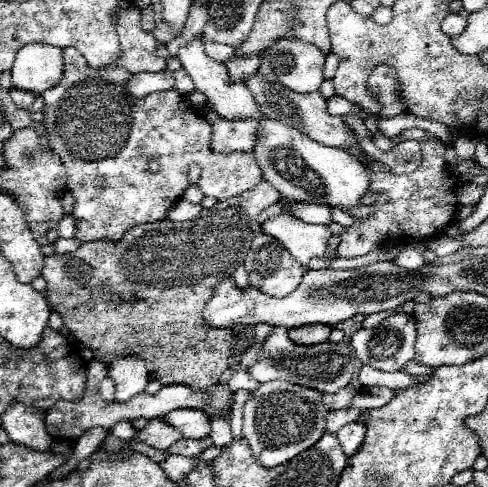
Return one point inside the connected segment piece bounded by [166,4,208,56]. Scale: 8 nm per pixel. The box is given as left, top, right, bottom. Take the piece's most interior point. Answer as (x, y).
(198, 17)

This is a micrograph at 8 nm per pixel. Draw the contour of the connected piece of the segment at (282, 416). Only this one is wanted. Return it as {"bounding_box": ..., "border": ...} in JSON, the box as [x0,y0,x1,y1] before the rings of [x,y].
{"bounding_box":[244,380,328,466],"border":[[[274,380],[260,384],[254,398],[244,404],[244,438],[260,466],[280,466],[300,452],[314,446],[324,434],[324,414],[328,408],[320,402],[320,394],[312,388],[290,384],[286,380]]]}

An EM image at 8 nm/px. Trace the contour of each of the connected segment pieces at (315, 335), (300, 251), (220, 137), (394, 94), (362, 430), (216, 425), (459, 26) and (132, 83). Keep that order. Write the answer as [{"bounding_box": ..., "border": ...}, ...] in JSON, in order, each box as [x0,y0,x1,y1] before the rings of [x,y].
[{"bounding_box":[290,324,330,346],"border":[[[306,324],[300,328],[292,328],[290,330],[290,340],[294,344],[304,344],[304,346],[312,346],[312,344],[320,344],[326,342],[330,336],[330,326],[326,324]]]},{"bounding_box":[262,212,336,264],"border":[[[286,212],[268,218],[262,224],[262,232],[280,240],[284,244],[284,248],[300,262],[300,264],[308,264],[310,258],[320,256],[320,258],[336,258],[336,254],[328,254],[326,246],[328,246],[328,238],[332,236],[332,232],[326,226],[316,226],[316,224],[306,224],[298,218],[288,216]]]},{"bounding_box":[212,120,256,152],"border":[[[216,120],[212,124],[212,150],[216,152],[234,152],[234,150],[252,150],[256,138],[254,120]]]},{"bounding_box":[368,64,406,120],"border":[[[378,64],[368,78],[368,90],[376,96],[376,100],[382,106],[382,110],[378,114],[380,120],[406,114],[404,100],[398,94],[398,76],[396,76],[396,70],[392,66]]]},{"bounding_box":[338,422,366,456],"border":[[[352,422],[352,424],[346,424],[338,430],[338,442],[344,450],[346,456],[354,456],[356,450],[364,444],[364,438],[366,438],[366,426],[364,424],[358,424],[358,422]]]},{"bounding_box":[212,418,234,446],"border":[[[212,418],[212,440],[216,446],[228,446],[234,440],[234,436],[230,432],[230,420]]]},{"bounding_box":[442,14,466,36],"border":[[[448,14],[446,18],[444,18],[444,22],[442,22],[442,30],[448,34],[448,36],[456,36],[456,34],[460,34],[462,30],[466,28],[466,20],[462,18],[462,16],[458,16],[458,14]]]},{"bounding_box":[126,70,174,98],"border":[[[170,70],[154,74],[136,74],[126,82],[126,92],[134,98],[144,98],[162,90],[174,90],[174,76]]]}]

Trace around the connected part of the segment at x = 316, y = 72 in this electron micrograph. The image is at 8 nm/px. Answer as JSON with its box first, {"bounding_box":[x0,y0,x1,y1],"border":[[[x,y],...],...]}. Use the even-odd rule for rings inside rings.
{"bounding_box":[258,40,326,92],"border":[[[278,40],[264,52],[258,72],[264,74],[268,80],[280,82],[294,92],[316,92],[324,80],[324,58],[326,54],[320,52],[320,48],[316,48],[314,44],[304,44],[302,40]]]}

